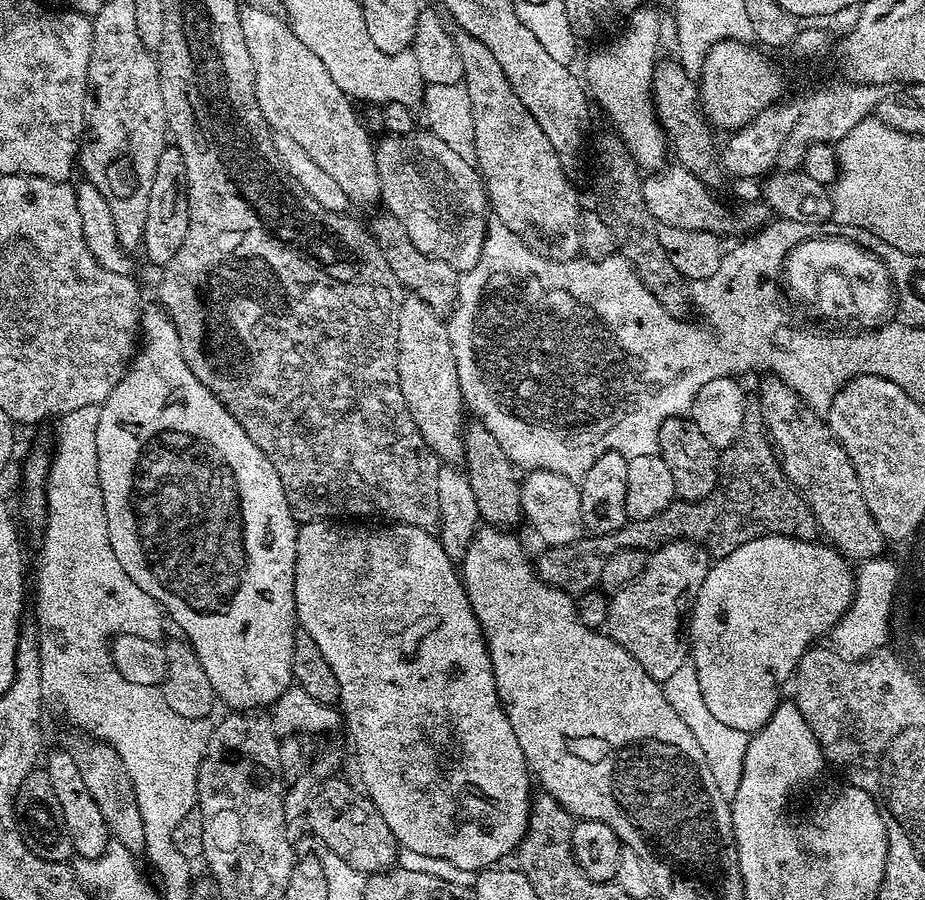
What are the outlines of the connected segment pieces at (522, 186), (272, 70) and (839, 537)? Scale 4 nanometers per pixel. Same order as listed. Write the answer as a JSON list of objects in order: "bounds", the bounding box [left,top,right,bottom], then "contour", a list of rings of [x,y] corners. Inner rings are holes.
[{"bounds":[452,31,582,260],"contour":[[[453,31],[452,40],[456,44],[456,52],[462,58],[462,70],[464,71],[462,88],[468,91],[465,92],[466,98],[472,107],[472,129],[474,130],[474,146],[476,147],[474,163],[483,179],[484,187],[488,194],[488,202],[495,219],[507,226],[514,234],[518,234],[518,238],[522,238],[522,242],[526,242],[526,246],[530,246],[540,256],[547,256],[550,260],[577,259],[582,252],[582,245],[580,243],[580,230],[582,227],[580,196],[576,193],[575,186],[572,185],[573,181],[564,173],[564,167],[558,162],[558,154],[554,154],[554,146],[550,146],[550,138],[546,138],[546,134],[542,134],[542,126],[538,126],[538,122],[534,122],[530,110],[526,110],[526,106],[522,106],[522,101],[518,98],[518,94],[514,94],[511,82],[506,78],[506,74],[502,74],[502,66],[498,66],[498,61],[495,60],[494,54],[490,54],[490,50],[486,50],[486,46],[482,46],[482,42],[478,42],[478,38],[474,38],[465,32]]]},{"bounds":[240,7,380,205],"contour":[[[245,7],[240,13],[246,50],[250,50],[256,71],[252,92],[256,96],[258,110],[264,115],[264,120],[273,133],[290,134],[290,138],[294,138],[294,142],[298,142],[298,146],[302,146],[302,150],[306,150],[306,154],[310,154],[310,158],[314,158],[314,162],[318,162],[318,166],[322,166],[326,174],[332,175],[338,181],[338,186],[346,190],[349,201],[355,205],[377,203],[380,200],[380,179],[376,169],[376,149],[369,129],[358,115],[357,105],[340,89],[338,82],[330,78],[326,66],[322,66],[322,58],[318,58],[314,50],[307,48],[298,39],[298,34],[294,34],[287,23],[277,16],[264,8]]]},{"bounds":[758,378,886,562],"contour":[[[775,378],[761,380],[764,381],[760,384],[758,415],[764,422],[764,431],[776,450],[784,476],[810,506],[823,539],[852,562],[883,557],[886,537],[866,506],[866,498],[848,451],[840,445],[825,417],[817,414],[782,381]]]}]

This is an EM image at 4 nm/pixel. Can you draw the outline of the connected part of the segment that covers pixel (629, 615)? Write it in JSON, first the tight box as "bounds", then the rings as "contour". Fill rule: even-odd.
{"bounds":[606,540,709,682],"contour":[[[677,540],[651,553],[642,574],[611,593],[606,634],[618,642],[618,646],[622,646],[622,650],[626,650],[626,654],[630,654],[650,678],[663,682],[689,659],[685,620],[709,567],[708,551],[701,544]]]}

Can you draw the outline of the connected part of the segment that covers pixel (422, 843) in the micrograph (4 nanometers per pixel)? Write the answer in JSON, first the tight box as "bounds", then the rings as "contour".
{"bounds":[294,519,534,873],"contour":[[[326,519],[309,520],[299,525],[294,570],[294,598],[299,627],[310,634],[310,638],[314,638],[318,650],[322,650],[322,658],[330,662],[330,670],[334,670],[334,678],[338,678],[342,724],[346,732],[348,728],[348,736],[356,747],[356,764],[360,767],[359,783],[374,806],[378,806],[378,814],[386,818],[386,826],[390,826],[397,845],[401,849],[409,848],[420,856],[429,856],[432,860],[445,860],[464,872],[479,873],[499,865],[503,856],[511,852],[513,855],[519,849],[520,841],[528,832],[528,814],[532,811],[534,799],[534,780],[528,771],[522,746],[518,746],[514,726],[510,726],[510,718],[506,718],[496,693],[496,679],[488,644],[484,641],[484,631],[470,606],[470,598],[457,565],[446,554],[446,550],[442,550],[439,539],[433,533],[418,526],[395,522],[385,523],[385,528],[355,528],[352,524],[355,523]]]}

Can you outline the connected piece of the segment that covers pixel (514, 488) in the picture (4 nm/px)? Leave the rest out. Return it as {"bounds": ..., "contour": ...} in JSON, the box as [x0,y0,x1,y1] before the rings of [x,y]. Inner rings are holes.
{"bounds":[462,418,524,530],"contour":[[[475,418],[469,419],[464,426],[464,458],[462,468],[467,475],[470,486],[474,490],[474,498],[478,502],[480,519],[485,525],[504,530],[512,526],[508,524],[521,523],[524,510],[520,501],[520,485],[522,480],[518,475],[518,469],[513,464],[512,459],[506,454],[506,450],[502,450],[502,446],[498,446],[498,438],[494,438],[494,434],[490,434],[490,430],[486,430],[484,423]]]}

